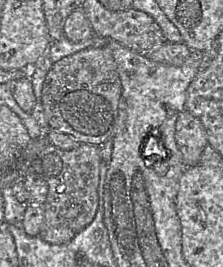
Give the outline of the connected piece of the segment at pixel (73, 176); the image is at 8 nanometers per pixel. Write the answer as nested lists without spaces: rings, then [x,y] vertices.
[[[86,143],[72,150],[62,150],[49,144],[32,161],[30,172],[38,174],[48,184],[43,205],[44,222],[38,235],[43,241],[52,245],[66,244],[93,221],[99,206],[100,162],[98,146]]]

